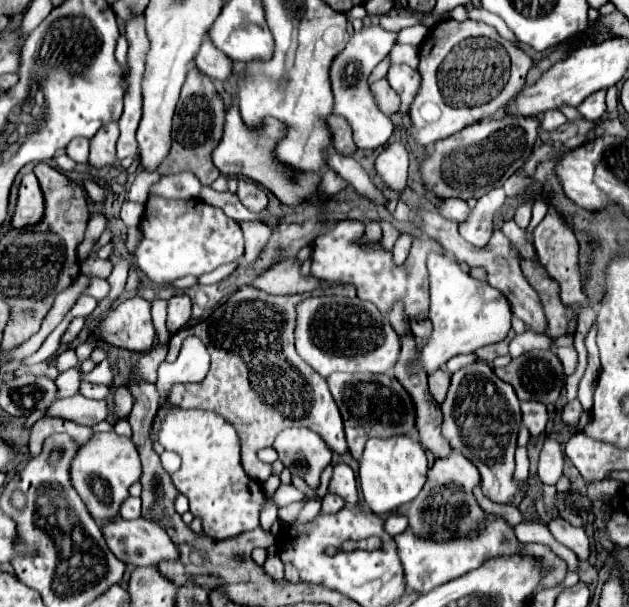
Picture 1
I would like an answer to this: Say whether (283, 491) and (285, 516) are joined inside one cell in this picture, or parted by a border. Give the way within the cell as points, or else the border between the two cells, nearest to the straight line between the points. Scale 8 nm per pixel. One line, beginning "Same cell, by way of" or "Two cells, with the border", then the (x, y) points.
Two cells, with the border (278, 509), (283, 508), (284, 506), (287, 506), (288, 504), (294, 502), (304, 502)

